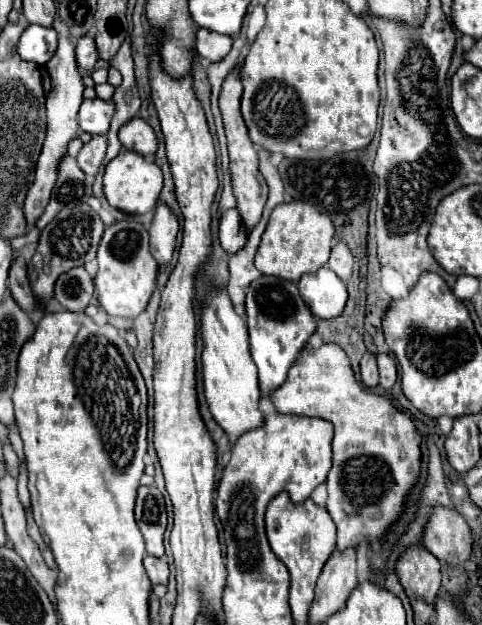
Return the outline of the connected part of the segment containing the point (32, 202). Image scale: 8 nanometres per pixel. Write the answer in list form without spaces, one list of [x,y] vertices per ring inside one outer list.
[[[55,21],[53,27],[57,29],[59,33],[59,47],[57,47],[57,53],[53,55],[53,59],[45,65],[49,77],[51,77],[51,91],[47,95],[47,137],[45,137],[45,143],[43,143],[43,151],[39,155],[39,161],[37,161],[37,171],[35,171],[35,181],[27,193],[27,199],[25,199],[25,205],[23,205],[23,211],[25,211],[25,219],[27,219],[27,225],[33,227],[35,221],[43,215],[47,203],[49,203],[49,195],[55,187],[55,181],[57,181],[57,167],[61,163],[61,159],[65,157],[67,153],[67,145],[69,141],[73,141],[77,135],[79,135],[79,123],[77,123],[77,111],[79,111],[79,105],[83,101],[83,83],[81,83],[81,73],[77,69],[77,63],[75,63],[75,47],[69,39],[69,29],[63,21]]]

